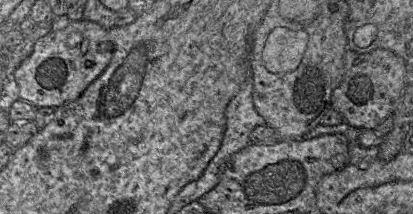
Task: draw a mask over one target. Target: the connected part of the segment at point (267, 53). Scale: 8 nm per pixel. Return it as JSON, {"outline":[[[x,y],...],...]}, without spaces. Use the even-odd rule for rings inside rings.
{"outline":[[[276,27],[267,36],[262,51],[265,68],[273,74],[294,71],[307,48],[309,36],[304,30]]]}

